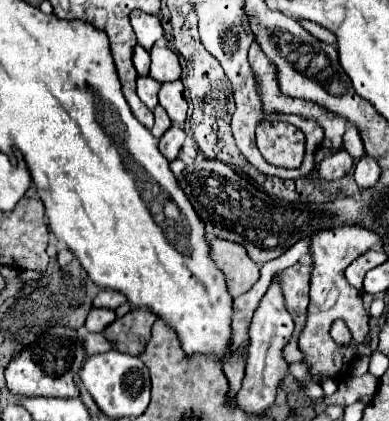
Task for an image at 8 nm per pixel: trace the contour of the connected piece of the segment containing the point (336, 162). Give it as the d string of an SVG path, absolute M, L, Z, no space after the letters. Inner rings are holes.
M345 150L331 152L321 160L315 178L317 180L337 180L337 178L345 176L351 166L353 166L353 158Z

